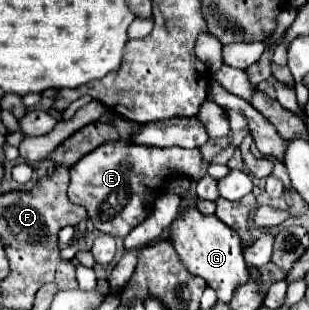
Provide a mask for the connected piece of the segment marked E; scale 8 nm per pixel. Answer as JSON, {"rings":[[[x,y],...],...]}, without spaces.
{"rings":[[[108,142],[98,146],[70,168],[68,198],[88,210],[88,216],[104,234],[124,238],[134,226],[138,226],[154,208],[156,190],[164,178],[188,176],[200,178],[206,172],[206,160],[200,148],[156,148],[138,146],[128,142]]]}

